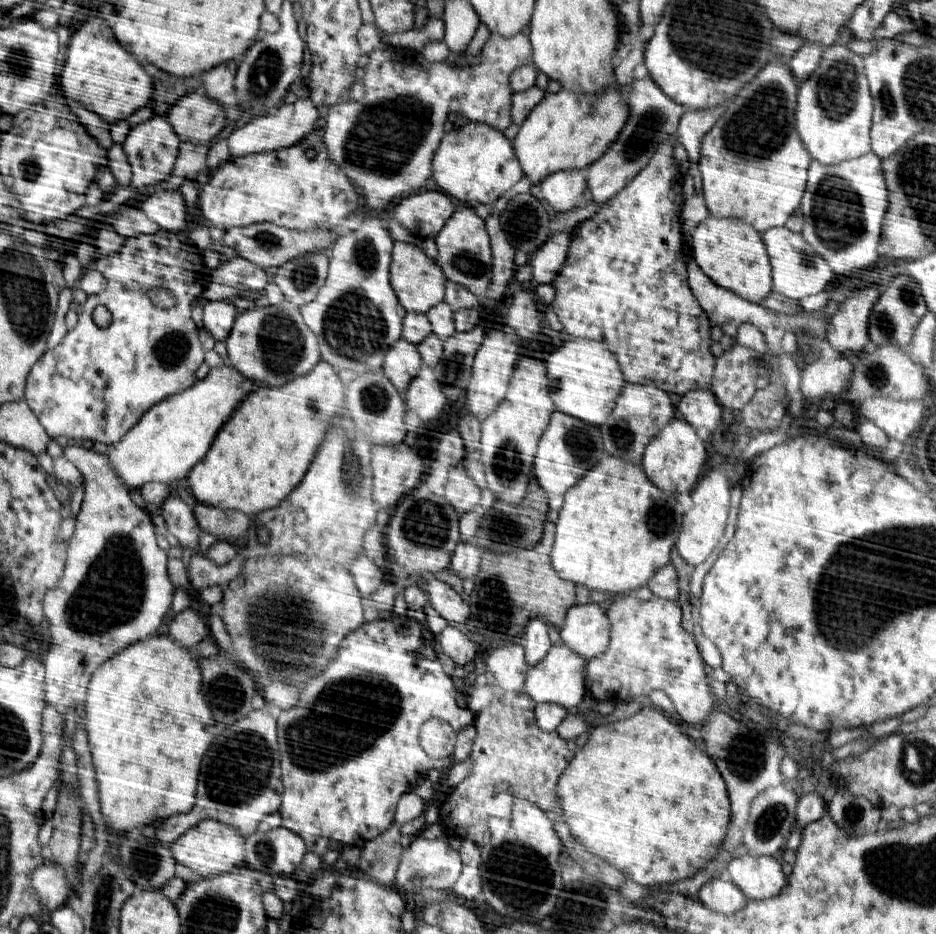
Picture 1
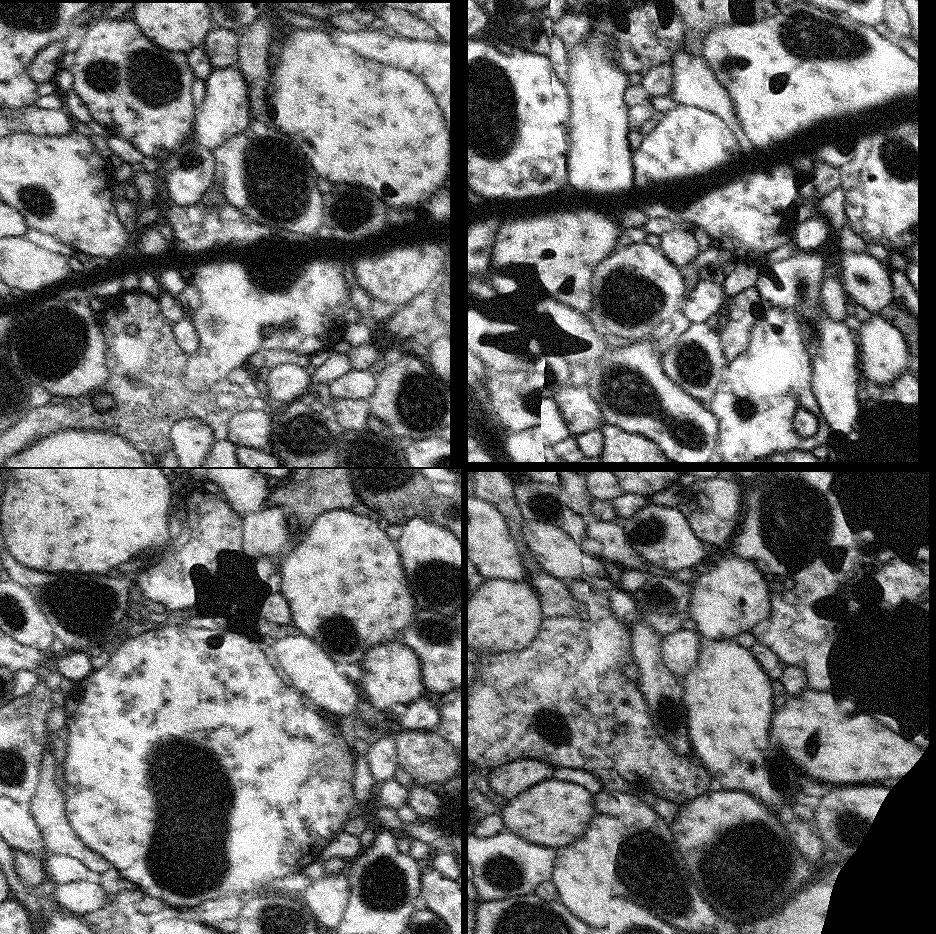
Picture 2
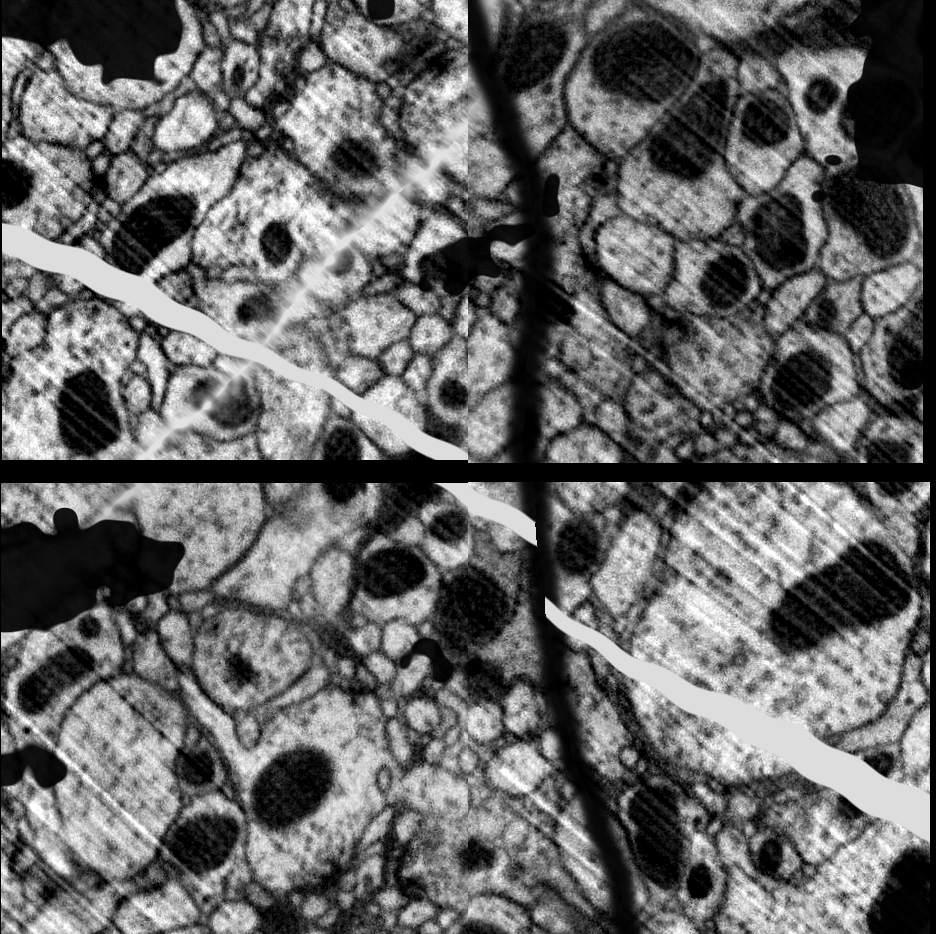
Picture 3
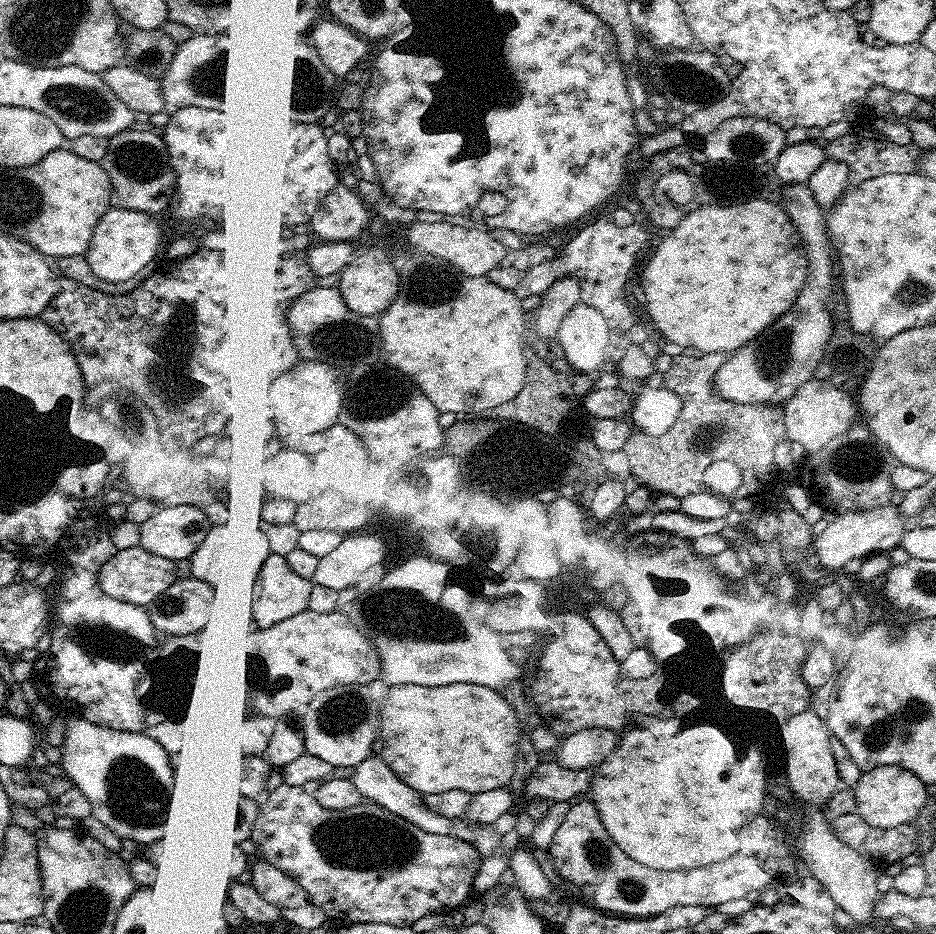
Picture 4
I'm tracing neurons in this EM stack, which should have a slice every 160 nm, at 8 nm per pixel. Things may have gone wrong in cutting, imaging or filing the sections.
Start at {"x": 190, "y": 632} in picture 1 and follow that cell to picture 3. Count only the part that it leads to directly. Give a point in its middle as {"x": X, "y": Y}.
{"x": 150, "y": 660}

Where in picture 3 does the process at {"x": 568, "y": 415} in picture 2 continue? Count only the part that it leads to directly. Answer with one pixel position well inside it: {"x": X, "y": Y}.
{"x": 357, "y": 373}

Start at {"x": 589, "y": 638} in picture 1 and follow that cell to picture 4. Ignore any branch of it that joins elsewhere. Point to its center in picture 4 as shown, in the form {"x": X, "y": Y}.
{"x": 562, "y": 293}

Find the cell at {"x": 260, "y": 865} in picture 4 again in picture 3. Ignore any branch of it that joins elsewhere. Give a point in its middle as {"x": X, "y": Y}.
{"x": 28, "y": 332}

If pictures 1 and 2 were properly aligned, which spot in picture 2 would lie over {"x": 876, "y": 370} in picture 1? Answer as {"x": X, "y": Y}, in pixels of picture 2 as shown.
{"x": 378, "y": 891}

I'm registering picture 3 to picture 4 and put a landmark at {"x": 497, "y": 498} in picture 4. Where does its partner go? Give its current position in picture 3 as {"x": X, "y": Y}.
{"x": 436, "y": 606}

